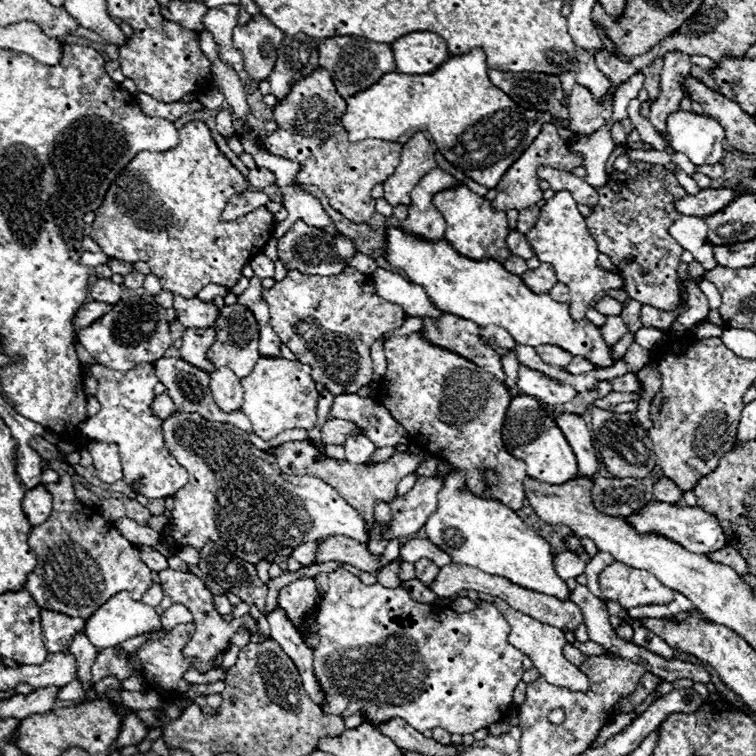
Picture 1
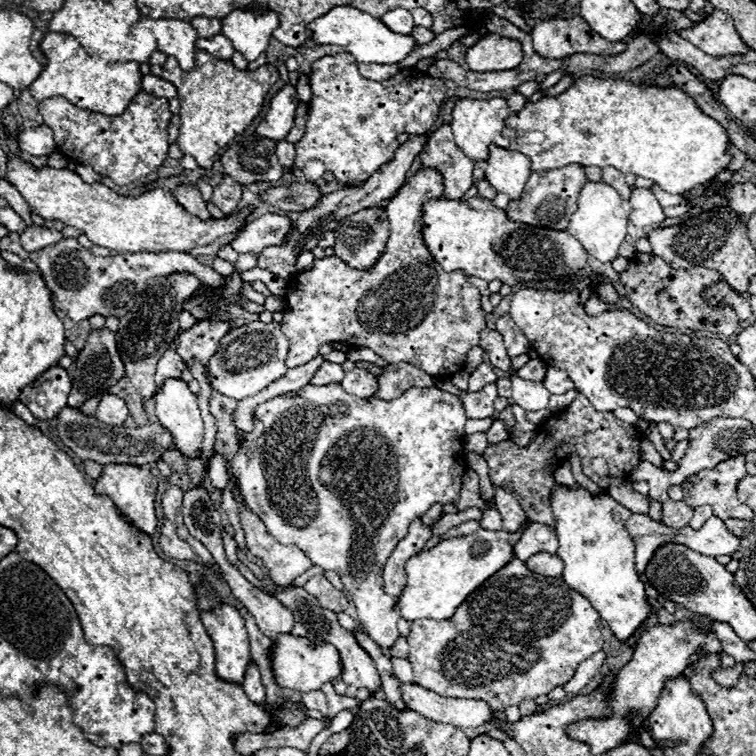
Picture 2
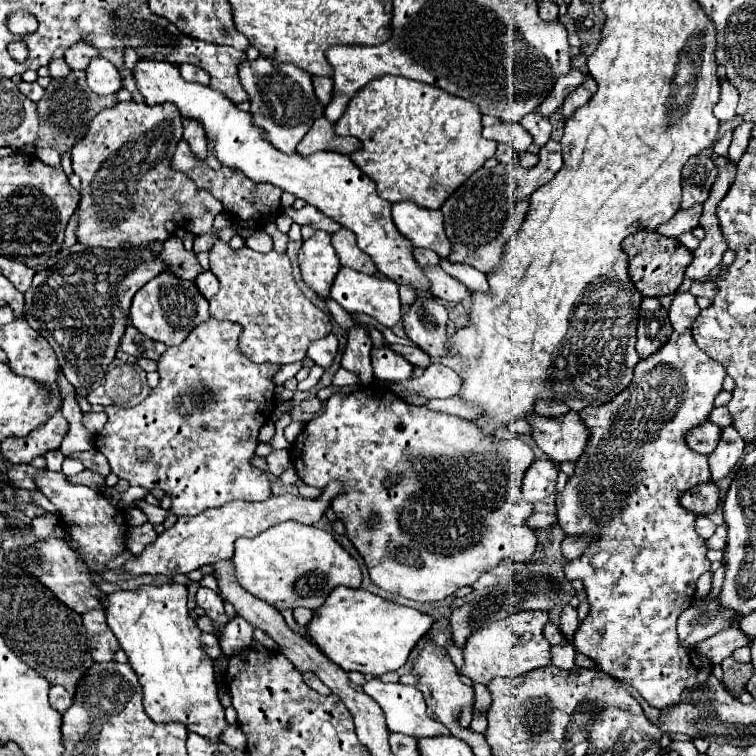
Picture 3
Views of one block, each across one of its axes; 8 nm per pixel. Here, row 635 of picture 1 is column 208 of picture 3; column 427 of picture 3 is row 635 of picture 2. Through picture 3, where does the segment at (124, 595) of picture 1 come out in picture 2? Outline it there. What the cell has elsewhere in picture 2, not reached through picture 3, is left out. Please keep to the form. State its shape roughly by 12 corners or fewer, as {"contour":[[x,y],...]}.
{"contour":[[280,634],[270,664],[276,684],[310,692],[340,676],[332,644]]}

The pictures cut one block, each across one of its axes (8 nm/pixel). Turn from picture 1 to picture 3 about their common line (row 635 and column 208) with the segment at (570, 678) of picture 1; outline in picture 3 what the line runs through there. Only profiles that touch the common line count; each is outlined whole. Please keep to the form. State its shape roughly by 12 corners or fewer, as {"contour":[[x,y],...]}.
{"contour":[[344,492],[272,494],[180,516],[128,574],[188,574],[230,558],[238,536],[316,524]]}

